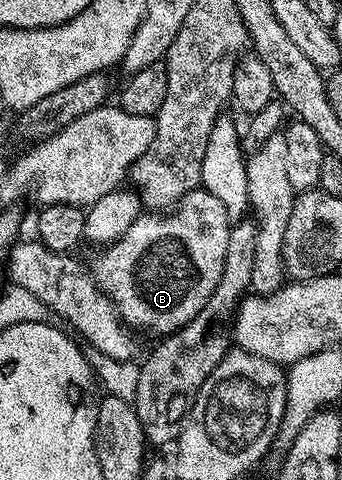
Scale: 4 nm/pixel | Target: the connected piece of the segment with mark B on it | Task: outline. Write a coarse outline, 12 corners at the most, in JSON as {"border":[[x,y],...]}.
{"border":[[204,189],[140,214],[95,283],[166,337],[209,301],[231,225]]}

